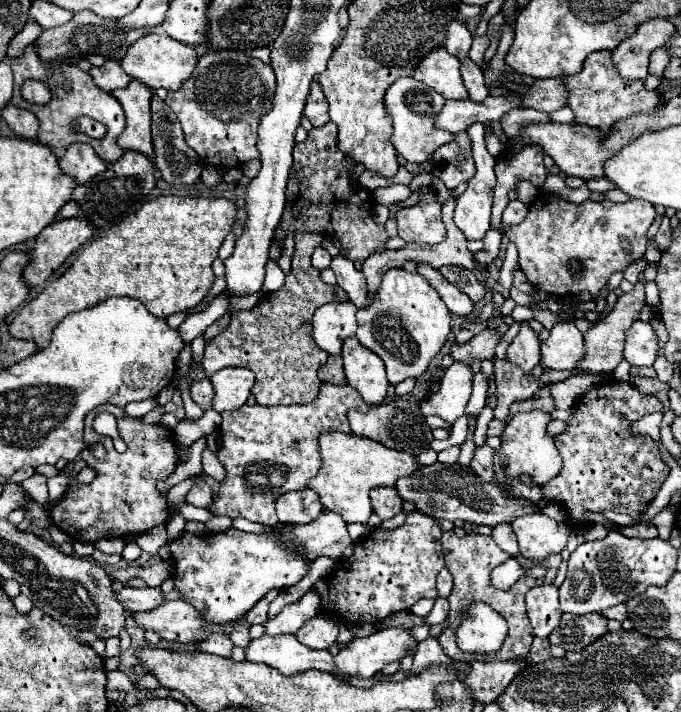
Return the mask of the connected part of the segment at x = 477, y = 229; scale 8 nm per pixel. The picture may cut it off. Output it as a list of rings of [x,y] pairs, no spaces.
[[[482,123],[470,125],[466,129],[466,133],[470,135],[470,141],[472,141],[472,155],[474,155],[474,161],[476,161],[476,175],[468,181],[466,191],[456,199],[454,223],[464,233],[466,241],[474,241],[474,239],[482,239],[486,235],[486,231],[490,229],[490,209],[492,209],[492,197],[494,197],[492,193],[494,193],[494,185],[496,185],[496,175],[494,175],[496,159],[486,149],[484,125]]]

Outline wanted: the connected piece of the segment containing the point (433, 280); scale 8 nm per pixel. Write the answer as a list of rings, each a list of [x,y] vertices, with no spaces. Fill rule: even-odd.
[[[420,263],[420,265],[418,265],[418,273],[420,273],[422,277],[426,277],[426,281],[438,291],[438,295],[442,297],[442,301],[446,303],[446,307],[448,307],[452,313],[466,317],[466,315],[470,315],[470,313],[474,311],[474,303],[468,299],[468,295],[462,293],[462,291],[458,291],[454,285],[450,285],[450,283],[442,277],[442,273],[440,273],[438,269],[432,269],[430,265]]]

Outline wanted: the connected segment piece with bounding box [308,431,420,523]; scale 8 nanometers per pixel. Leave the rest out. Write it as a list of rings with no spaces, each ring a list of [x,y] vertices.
[[[336,431],[320,435],[320,453],[322,453],[322,469],[308,483],[308,487],[320,495],[320,501],[328,511],[338,513],[346,523],[368,523],[370,515],[374,513],[370,501],[370,489],[394,487],[398,479],[414,475],[414,471],[418,471],[420,465],[414,455],[388,449],[366,437],[344,435]]]

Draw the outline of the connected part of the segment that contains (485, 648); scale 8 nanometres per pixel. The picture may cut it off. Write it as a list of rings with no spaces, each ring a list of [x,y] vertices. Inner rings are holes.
[[[470,603],[456,629],[456,643],[466,653],[496,653],[508,635],[506,619],[488,603]]]

